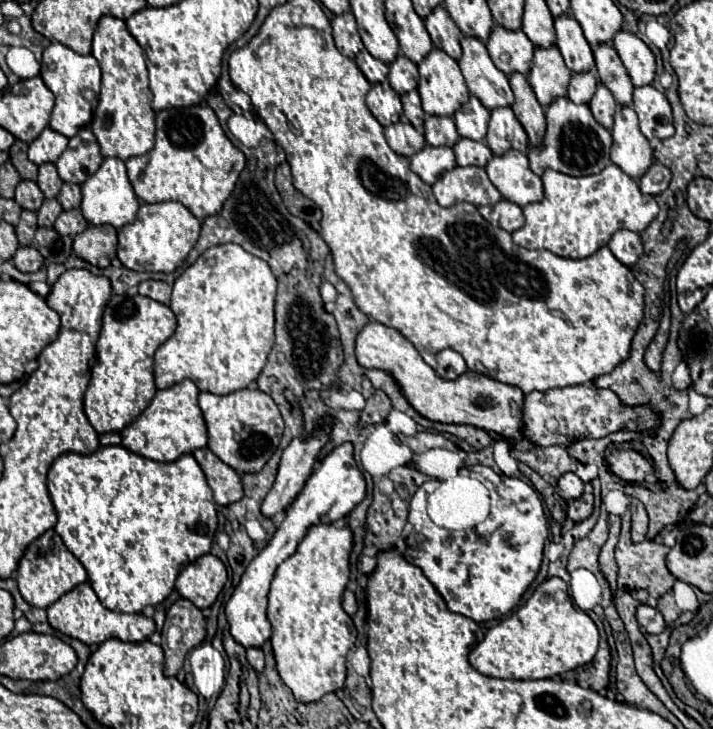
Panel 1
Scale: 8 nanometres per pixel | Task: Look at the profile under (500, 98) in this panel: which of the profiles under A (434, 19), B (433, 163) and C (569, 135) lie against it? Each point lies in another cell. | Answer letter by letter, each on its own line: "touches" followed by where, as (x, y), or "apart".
A: touches (461, 47)
B: apart
C: apart

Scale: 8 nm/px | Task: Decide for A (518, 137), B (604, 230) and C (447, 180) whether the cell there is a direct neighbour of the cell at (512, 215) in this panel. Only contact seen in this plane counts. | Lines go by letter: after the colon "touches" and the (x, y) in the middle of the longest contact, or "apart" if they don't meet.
A: apart
B: touches (524, 220)
C: touches (489, 204)

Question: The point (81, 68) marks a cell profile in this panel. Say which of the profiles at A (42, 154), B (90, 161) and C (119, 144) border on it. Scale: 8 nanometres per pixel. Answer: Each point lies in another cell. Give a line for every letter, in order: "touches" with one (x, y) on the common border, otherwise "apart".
A: touches (58, 132)
B: touches (78, 131)
C: touches (100, 86)

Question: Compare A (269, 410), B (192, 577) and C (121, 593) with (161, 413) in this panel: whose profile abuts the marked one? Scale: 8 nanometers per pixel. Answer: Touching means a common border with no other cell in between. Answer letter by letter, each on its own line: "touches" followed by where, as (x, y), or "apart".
A: touches (203, 418)
B: apart
C: touches (154, 460)

